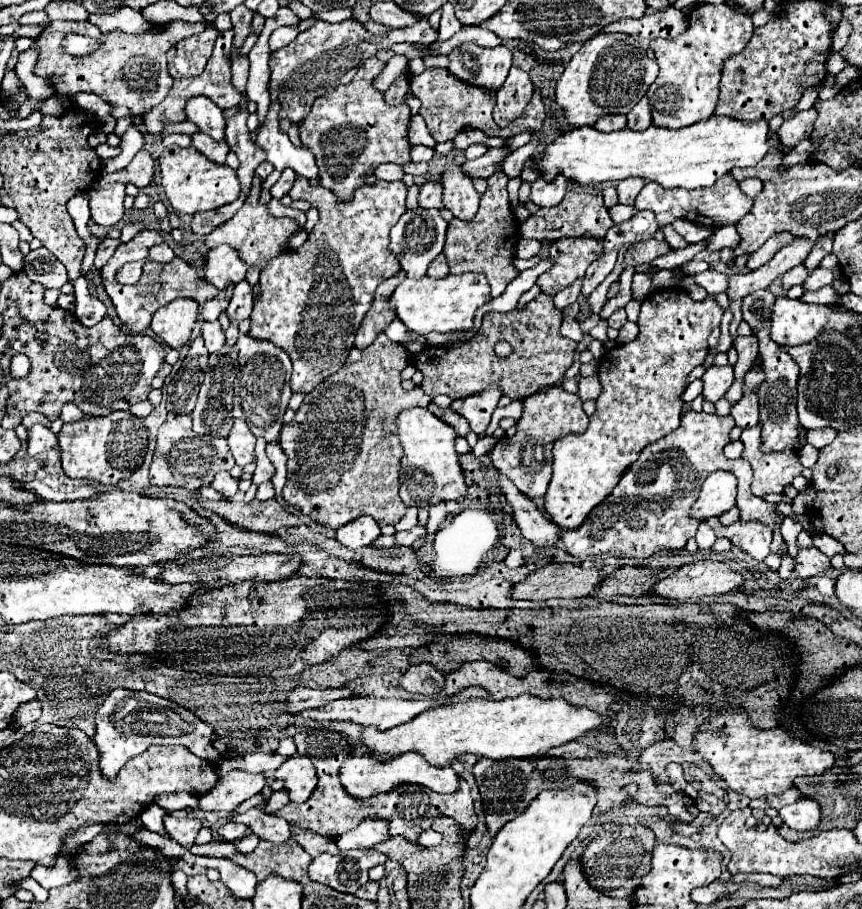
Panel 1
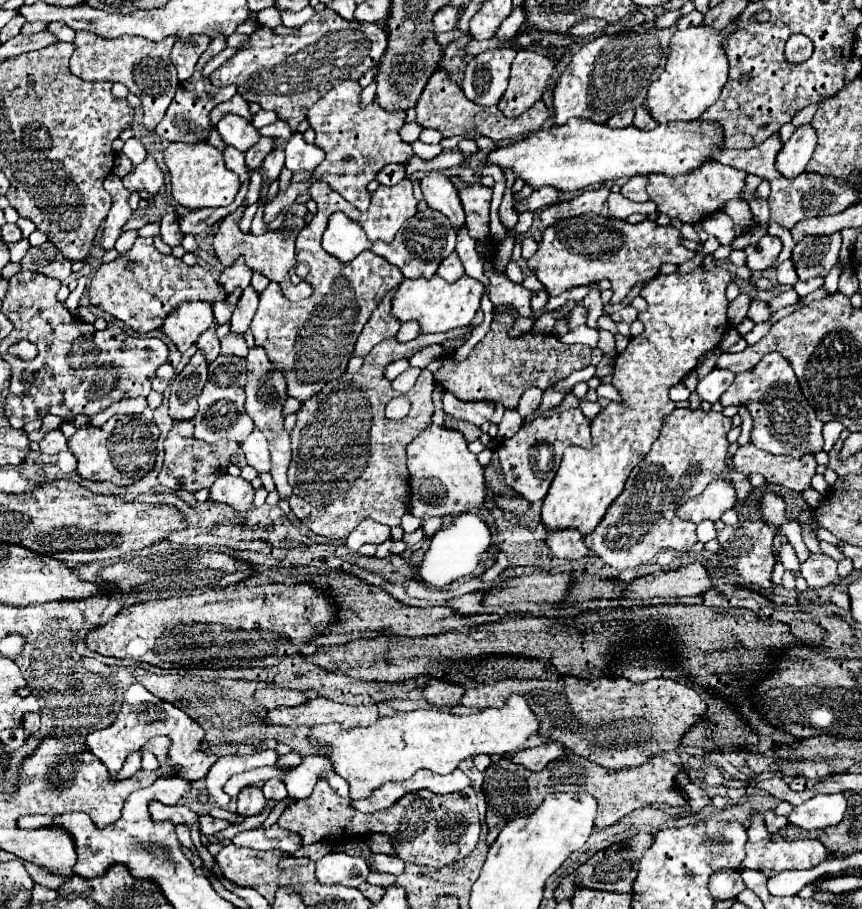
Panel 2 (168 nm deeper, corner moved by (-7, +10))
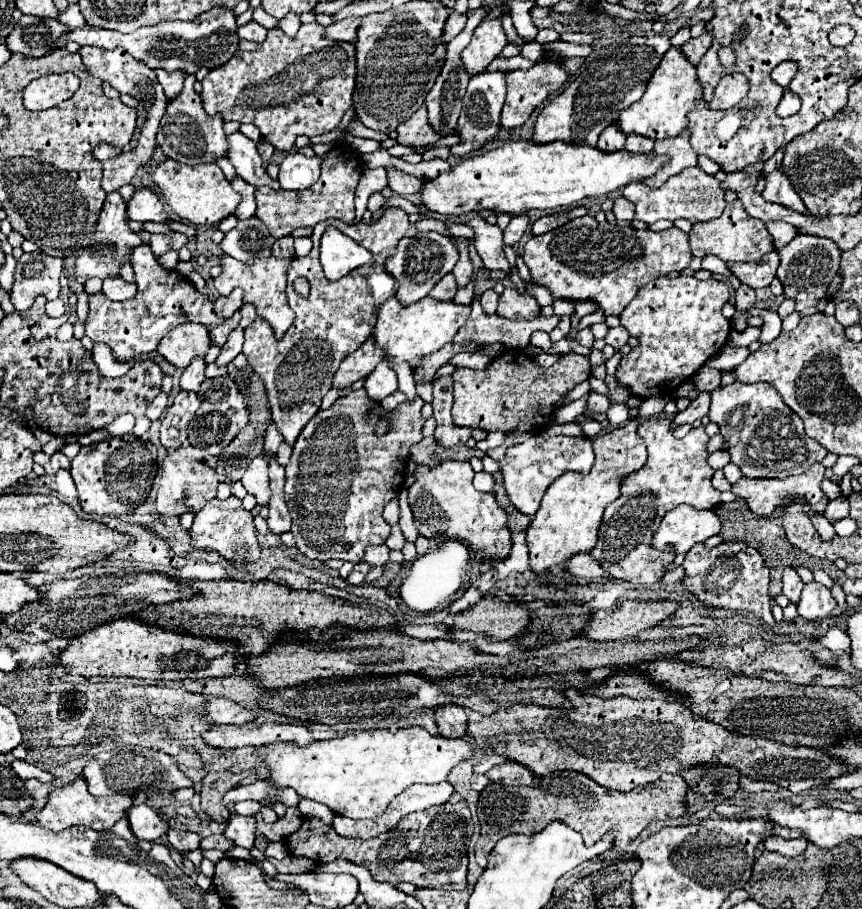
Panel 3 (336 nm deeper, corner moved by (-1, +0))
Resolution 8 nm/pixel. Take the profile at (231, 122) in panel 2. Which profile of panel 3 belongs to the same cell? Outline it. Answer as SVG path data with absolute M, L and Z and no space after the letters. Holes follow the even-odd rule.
M235 132L229 136L229 160L237 170L237 176L247 180L247 184L259 188L267 186L274 190L281 188L277 180L271 180L263 168L261 156L257 152L257 144L243 136L241 132Z

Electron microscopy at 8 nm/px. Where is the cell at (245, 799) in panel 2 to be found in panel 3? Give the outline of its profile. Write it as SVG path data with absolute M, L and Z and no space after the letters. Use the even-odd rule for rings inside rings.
M233 814L233 818L229 820L227 828L225 828L225 836L241 848L253 848L255 842L255 818L251 816L239 816Z

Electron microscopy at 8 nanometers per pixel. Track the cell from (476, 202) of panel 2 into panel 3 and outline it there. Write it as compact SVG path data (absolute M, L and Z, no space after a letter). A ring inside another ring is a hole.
M475 216L469 220L469 226L475 230L475 248L483 260L483 266L487 270L503 270L505 274L511 274L513 266L507 262L503 254L503 232L499 226L487 224L481 216Z

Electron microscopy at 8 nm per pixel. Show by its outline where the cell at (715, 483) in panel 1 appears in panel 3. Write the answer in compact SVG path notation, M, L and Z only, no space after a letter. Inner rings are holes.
M673 508L669 510L657 532L651 538L651 546L657 550L667 550L671 546L676 554L687 553L695 544L719 534L721 522L713 510L695 508Z

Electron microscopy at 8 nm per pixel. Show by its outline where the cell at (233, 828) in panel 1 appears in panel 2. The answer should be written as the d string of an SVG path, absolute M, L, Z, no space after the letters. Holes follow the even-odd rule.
M201 816L201 834L203 836L213 836L213 834L217 834L229 826L231 826L229 820L217 820L213 816Z

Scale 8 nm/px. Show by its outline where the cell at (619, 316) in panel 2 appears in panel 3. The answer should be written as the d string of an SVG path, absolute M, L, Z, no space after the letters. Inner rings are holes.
M623 326L609 328L609 332L607 332L605 340L607 340L607 344L609 344L609 346L613 346L615 350L619 350L623 344L627 344L627 340L629 340L629 332L627 332Z

